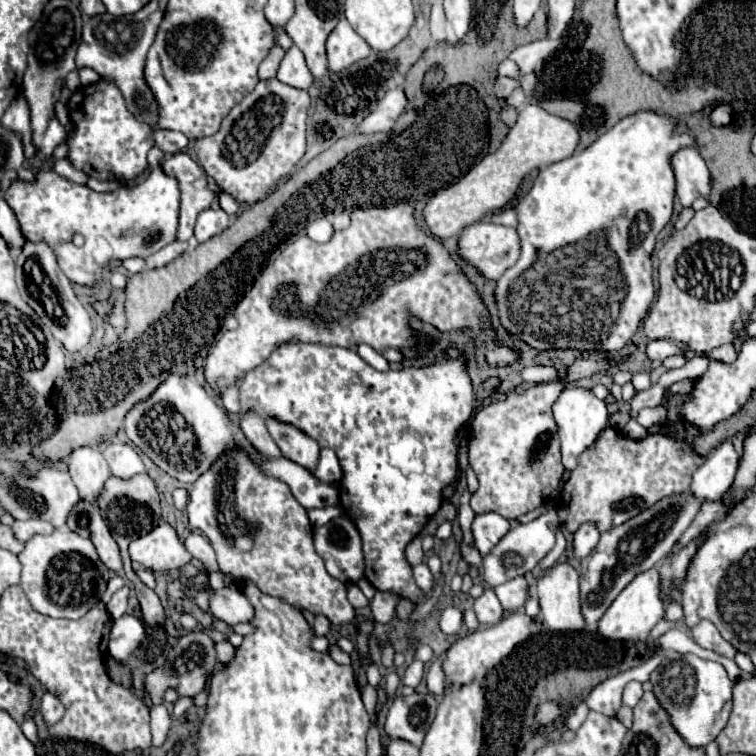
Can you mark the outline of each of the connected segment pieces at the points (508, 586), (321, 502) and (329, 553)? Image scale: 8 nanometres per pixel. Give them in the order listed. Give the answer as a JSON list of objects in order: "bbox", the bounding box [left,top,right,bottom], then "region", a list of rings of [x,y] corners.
[{"bbox":[493,577,527,613],"region":[[[517,577],[517,579],[511,579],[509,583],[497,585],[493,591],[499,597],[503,609],[509,611],[509,613],[521,609],[527,601],[527,581],[525,581],[525,577]]]},{"bbox":[263,457,339,509],"region":[[[281,457],[275,461],[263,459],[265,473],[281,479],[287,483],[295,495],[295,499],[305,507],[305,509],[315,509],[315,507],[331,507],[339,505],[339,495],[333,485],[321,483],[317,477],[313,477],[305,467]]]},{"bbox":[313,515,365,585],"region":[[[347,515],[331,519],[313,531],[315,551],[323,557],[329,575],[351,585],[365,573],[365,559],[361,551],[361,535]]]}]

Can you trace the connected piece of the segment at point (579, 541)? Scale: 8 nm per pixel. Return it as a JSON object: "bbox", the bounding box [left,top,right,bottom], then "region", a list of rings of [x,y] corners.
{"bbox":[573,523,599,561],"region":[[[585,523],[579,527],[579,531],[575,533],[573,539],[573,555],[577,561],[581,561],[583,557],[587,557],[595,545],[599,543],[599,531],[597,527],[593,527],[593,523]]]}

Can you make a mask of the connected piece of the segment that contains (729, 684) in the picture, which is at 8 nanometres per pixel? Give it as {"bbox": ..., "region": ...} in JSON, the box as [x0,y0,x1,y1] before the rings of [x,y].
{"bbox":[649,651,733,747],"region":[[[667,651],[665,659],[651,673],[649,681],[653,683],[653,693],[659,705],[667,711],[673,729],[689,747],[705,747],[725,727],[731,713],[733,681],[727,677],[723,665],[715,661],[703,661],[697,655]]]}

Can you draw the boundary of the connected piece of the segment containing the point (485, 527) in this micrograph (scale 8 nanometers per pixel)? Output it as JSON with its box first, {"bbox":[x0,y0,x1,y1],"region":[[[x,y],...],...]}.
{"bbox":[473,513,511,557],"region":[[[497,513],[477,515],[473,521],[473,537],[479,553],[485,557],[509,529],[511,529],[509,521]]]}

